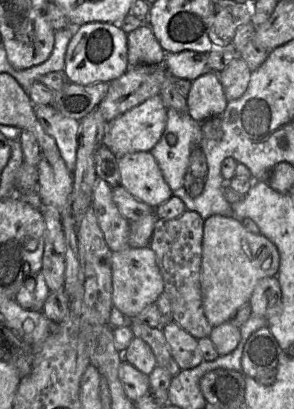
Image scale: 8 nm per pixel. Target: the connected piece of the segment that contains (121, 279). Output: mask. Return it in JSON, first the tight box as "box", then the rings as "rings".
{"box":[112,246,164,318],"rings":[[[150,246],[112,253],[112,302],[127,318],[134,318],[164,292],[164,282]]]}

